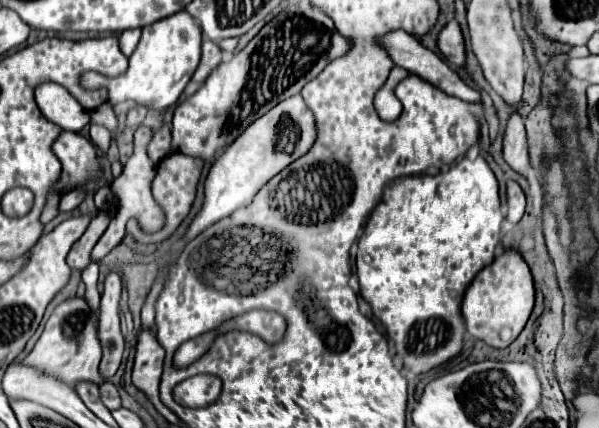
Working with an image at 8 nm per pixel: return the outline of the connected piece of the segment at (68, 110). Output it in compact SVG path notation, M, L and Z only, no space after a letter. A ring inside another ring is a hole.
M54 82L40 84L36 88L36 102L42 110L42 114L58 124L62 130L80 132L90 122L90 112L84 110L76 98L70 96L70 92Z

